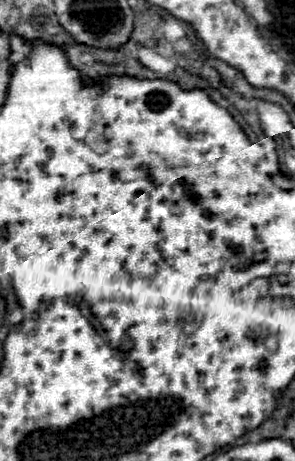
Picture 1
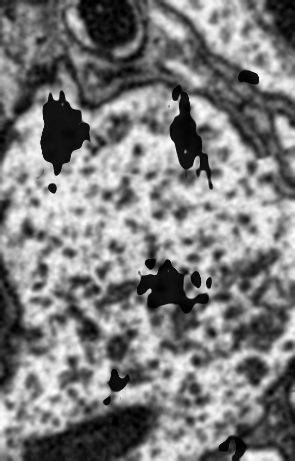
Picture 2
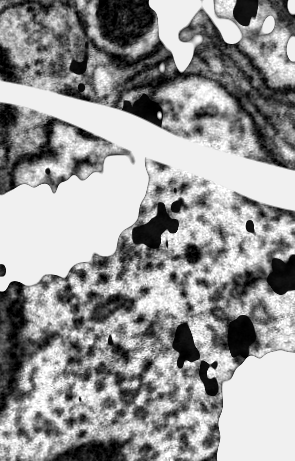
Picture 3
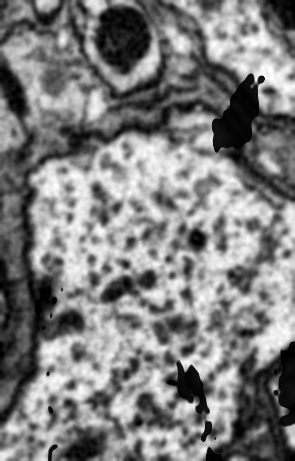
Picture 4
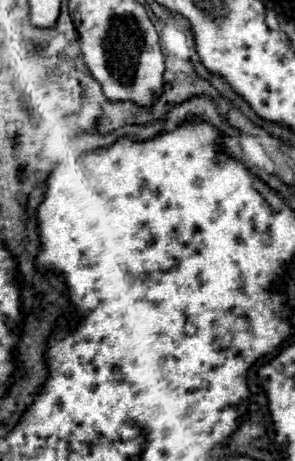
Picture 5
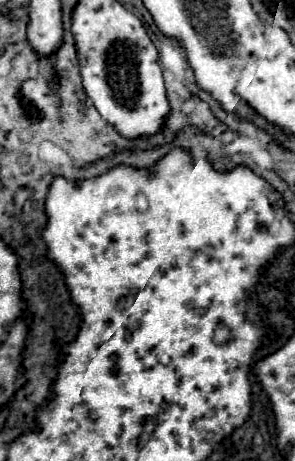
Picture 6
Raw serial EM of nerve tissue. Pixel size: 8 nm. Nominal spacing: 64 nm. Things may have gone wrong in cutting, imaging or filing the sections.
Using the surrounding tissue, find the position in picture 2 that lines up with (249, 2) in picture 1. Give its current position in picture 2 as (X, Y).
(256, 0)

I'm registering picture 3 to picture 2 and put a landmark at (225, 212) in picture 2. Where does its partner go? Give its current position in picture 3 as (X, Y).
(212, 226)

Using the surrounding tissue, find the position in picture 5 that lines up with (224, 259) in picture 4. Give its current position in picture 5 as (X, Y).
(222, 254)

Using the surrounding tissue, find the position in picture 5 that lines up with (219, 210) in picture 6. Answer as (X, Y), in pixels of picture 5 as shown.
(213, 213)

